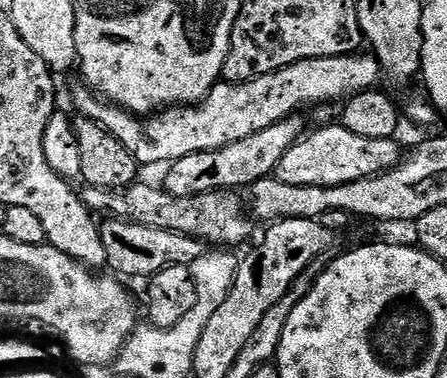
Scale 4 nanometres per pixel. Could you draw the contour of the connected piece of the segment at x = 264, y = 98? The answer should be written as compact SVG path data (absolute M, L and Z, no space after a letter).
M359 51L348 57L321 57L320 59L304 59L300 63L292 63L275 73L260 75L251 81L227 81L225 79L212 87L212 91L197 105L171 107L158 111L149 118L145 125L141 116L129 109L115 105L89 88L82 90L74 97L74 105L81 116L100 123L138 160L139 166L162 165L184 159L184 155L192 155L200 151L216 151L220 147L228 147L228 143L237 143L240 139L248 139L248 135L256 135L256 131L264 131L264 127L272 127L286 117L293 117L305 105L322 105L325 101L349 99L355 93L365 93L375 88L377 82L384 77L381 62L373 55Z

